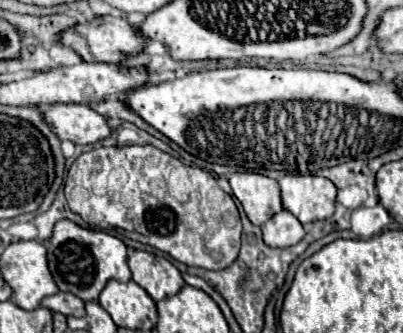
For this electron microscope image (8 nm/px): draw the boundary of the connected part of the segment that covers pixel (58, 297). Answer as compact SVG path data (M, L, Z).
M62 291L56 293L56 295L50 295L46 299L42 299L42 307L48 307L50 311L58 311L62 315L74 315L74 317L86 315L84 301L78 299L76 295L62 293Z

